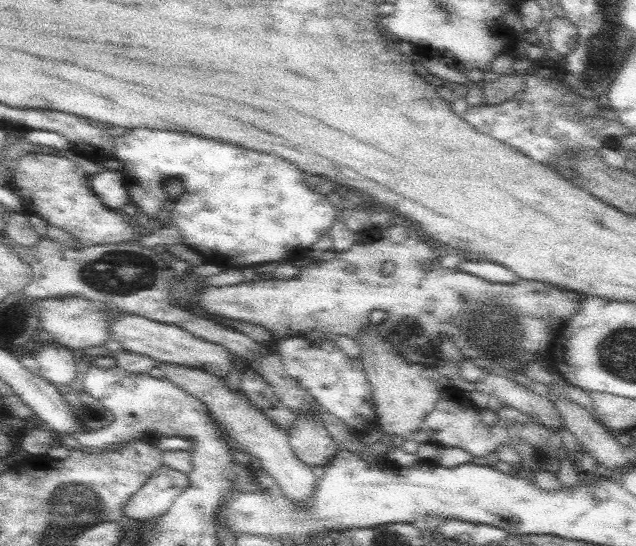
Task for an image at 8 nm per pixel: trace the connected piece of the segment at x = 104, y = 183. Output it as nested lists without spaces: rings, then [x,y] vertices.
[[[105,169],[97,175],[91,175],[91,179],[95,193],[109,209],[121,210],[127,204],[135,205],[121,170]]]

